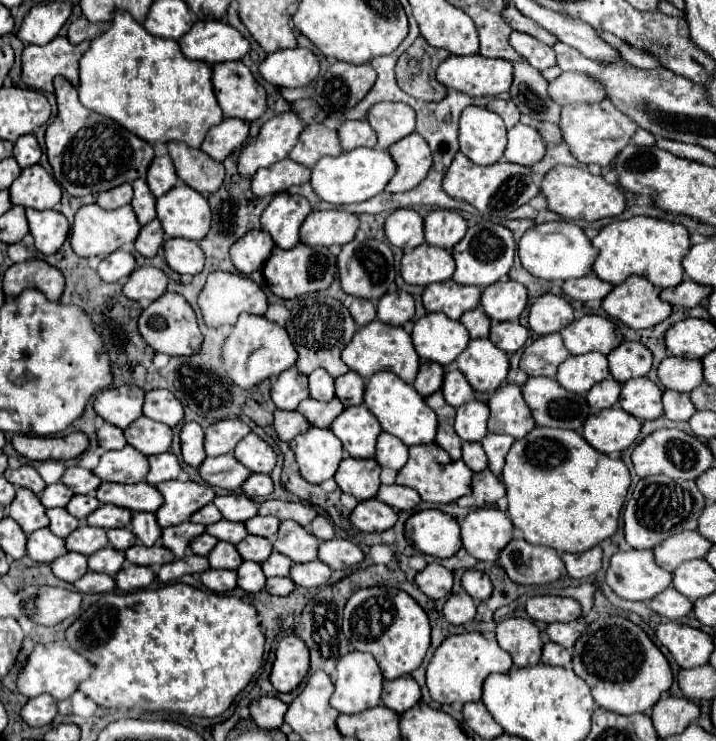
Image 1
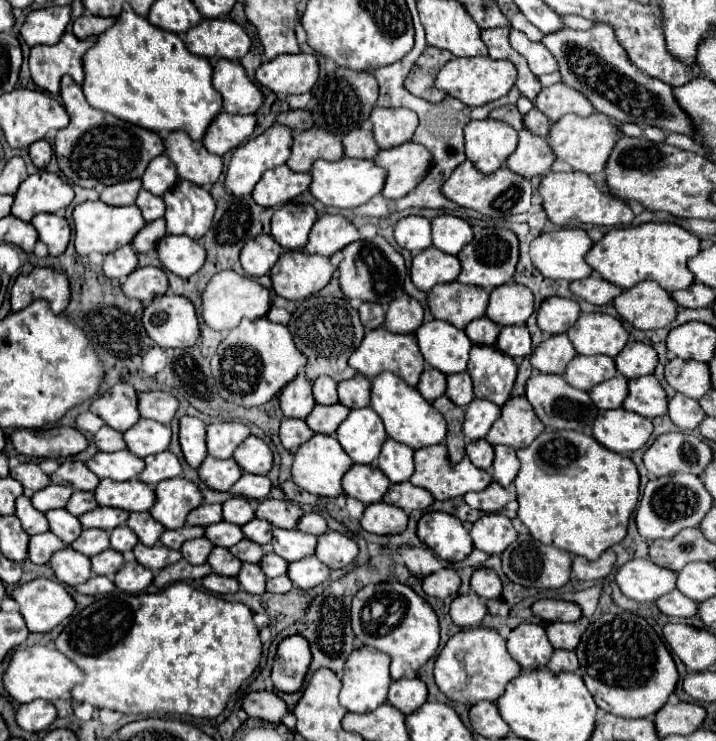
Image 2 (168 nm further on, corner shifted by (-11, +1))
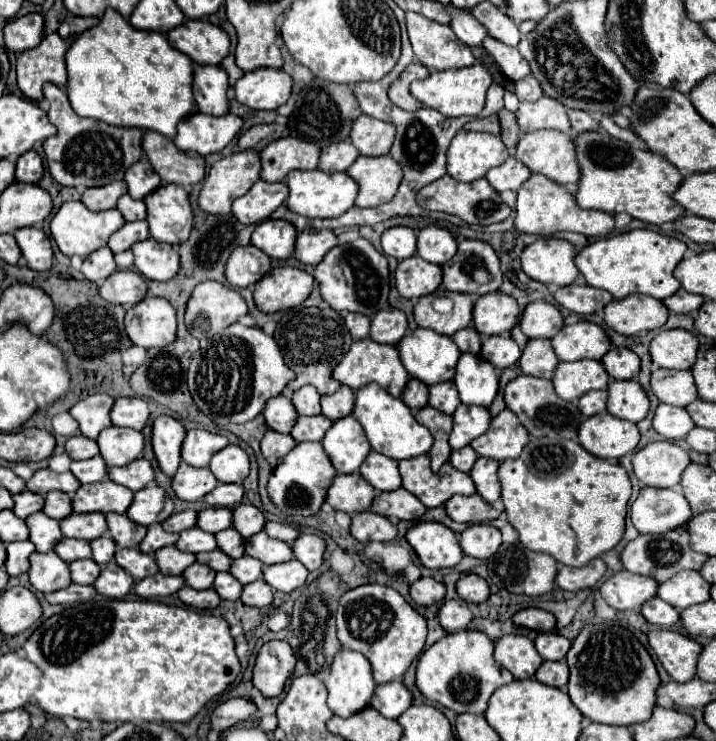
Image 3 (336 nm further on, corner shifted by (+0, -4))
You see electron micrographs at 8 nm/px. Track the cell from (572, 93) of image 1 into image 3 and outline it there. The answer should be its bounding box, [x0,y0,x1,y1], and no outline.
[517,95,571,133]

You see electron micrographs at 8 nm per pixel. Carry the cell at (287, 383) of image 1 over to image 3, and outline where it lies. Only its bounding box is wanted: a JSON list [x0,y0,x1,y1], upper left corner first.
[263,395,297,433]

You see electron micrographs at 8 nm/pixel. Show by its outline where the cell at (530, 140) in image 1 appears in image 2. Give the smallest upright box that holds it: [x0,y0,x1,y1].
[506,130,554,178]

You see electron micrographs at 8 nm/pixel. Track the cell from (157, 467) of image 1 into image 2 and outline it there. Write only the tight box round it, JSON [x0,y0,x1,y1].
[140,452,182,486]

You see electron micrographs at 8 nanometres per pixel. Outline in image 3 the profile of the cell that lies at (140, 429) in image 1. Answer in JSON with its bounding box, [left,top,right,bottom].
[97,427,145,467]

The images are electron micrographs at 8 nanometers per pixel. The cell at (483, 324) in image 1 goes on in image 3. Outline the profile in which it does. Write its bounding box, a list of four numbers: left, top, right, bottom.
[453,327,481,355]

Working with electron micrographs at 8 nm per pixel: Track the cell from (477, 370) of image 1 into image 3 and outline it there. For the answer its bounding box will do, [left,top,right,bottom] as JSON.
[453,353,499,407]

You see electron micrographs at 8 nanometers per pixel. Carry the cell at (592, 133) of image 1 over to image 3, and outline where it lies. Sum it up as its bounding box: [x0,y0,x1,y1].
[515,129,581,185]

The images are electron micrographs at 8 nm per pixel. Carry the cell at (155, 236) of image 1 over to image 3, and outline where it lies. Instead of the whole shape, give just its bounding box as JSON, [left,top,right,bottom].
[109,221,149,253]

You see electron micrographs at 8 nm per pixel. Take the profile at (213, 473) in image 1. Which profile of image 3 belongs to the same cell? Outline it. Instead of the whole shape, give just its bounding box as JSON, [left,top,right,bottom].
[173,465,217,501]

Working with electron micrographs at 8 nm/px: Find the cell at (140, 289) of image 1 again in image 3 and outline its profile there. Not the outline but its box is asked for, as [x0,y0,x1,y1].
[99,271,147,310]

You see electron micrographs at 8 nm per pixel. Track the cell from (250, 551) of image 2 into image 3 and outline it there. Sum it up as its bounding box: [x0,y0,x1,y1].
[197,549,233,571]

